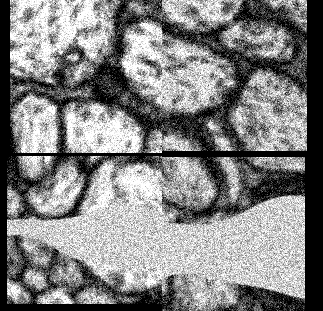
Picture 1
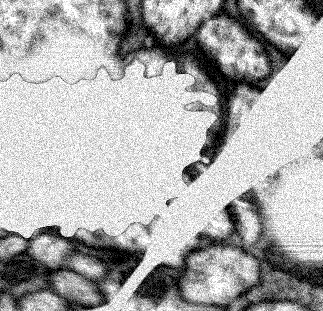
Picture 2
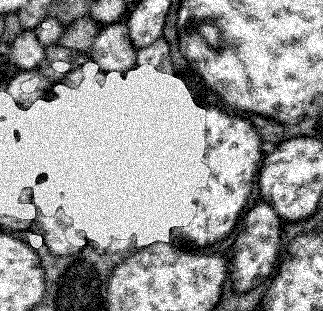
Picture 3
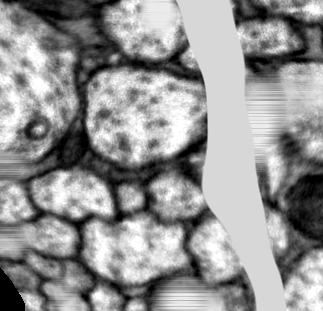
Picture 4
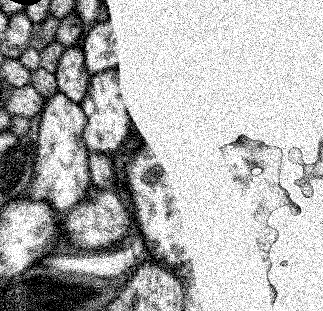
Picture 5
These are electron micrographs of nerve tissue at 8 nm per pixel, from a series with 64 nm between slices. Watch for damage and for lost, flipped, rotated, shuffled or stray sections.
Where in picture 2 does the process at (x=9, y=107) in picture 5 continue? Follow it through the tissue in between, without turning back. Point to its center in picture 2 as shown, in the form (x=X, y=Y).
(x=46, y=247)

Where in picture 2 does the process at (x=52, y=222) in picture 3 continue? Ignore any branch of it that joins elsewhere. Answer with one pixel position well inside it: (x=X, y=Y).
(x=214, y=276)

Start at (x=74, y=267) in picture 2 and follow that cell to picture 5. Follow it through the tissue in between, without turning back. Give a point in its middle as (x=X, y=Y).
(x=20, y=126)

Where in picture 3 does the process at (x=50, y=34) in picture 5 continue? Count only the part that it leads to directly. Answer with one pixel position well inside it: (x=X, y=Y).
(x=71, y=3)

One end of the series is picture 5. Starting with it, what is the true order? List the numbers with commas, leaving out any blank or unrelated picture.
5, 4, 1, 3, 2

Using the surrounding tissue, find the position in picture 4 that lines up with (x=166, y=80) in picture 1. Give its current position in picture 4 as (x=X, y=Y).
(x=140, y=122)

